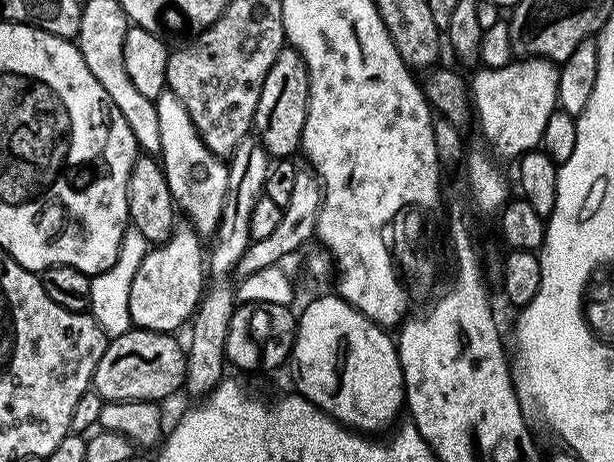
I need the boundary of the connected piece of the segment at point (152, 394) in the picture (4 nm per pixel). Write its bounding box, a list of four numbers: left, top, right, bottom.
[93,327,187,403]

